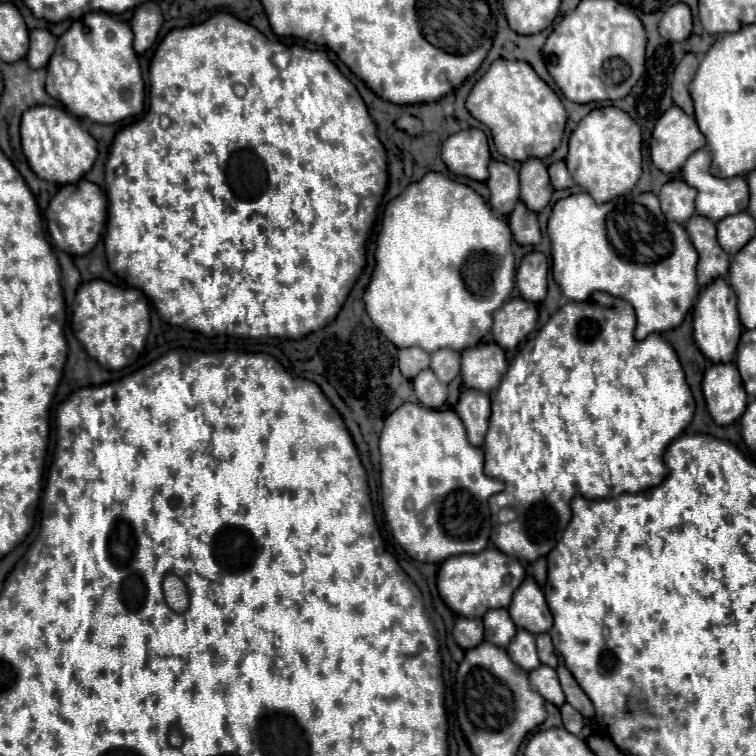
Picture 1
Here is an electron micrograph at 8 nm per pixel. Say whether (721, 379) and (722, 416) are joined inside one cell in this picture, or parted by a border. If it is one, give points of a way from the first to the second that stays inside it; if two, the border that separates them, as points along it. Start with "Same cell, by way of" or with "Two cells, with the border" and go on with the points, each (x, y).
Same cell, by way of (718, 409), (720, 416)

